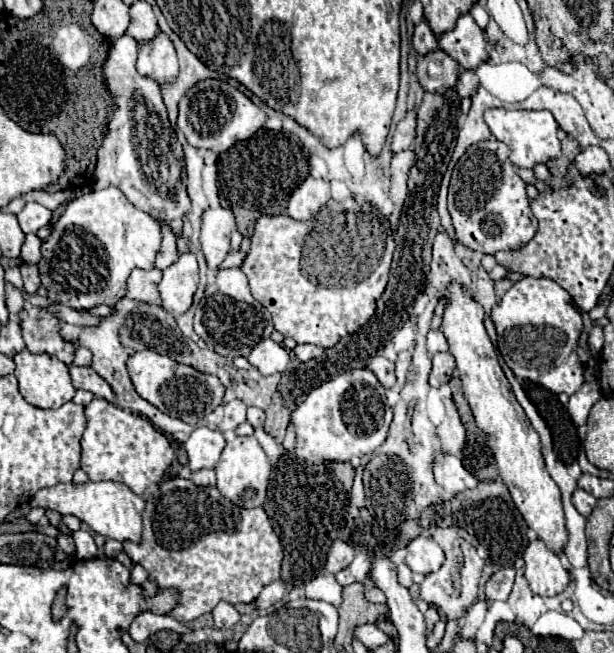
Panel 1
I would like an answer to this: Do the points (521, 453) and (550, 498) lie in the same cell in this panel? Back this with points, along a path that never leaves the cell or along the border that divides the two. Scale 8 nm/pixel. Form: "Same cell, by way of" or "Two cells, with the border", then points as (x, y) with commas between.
Same cell, by way of (524, 480)

